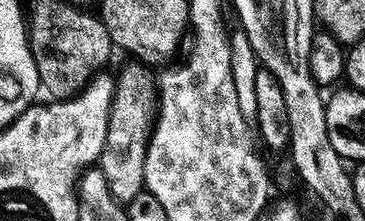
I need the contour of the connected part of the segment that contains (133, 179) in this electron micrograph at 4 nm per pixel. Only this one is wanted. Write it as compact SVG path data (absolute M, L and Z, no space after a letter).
M141 63L129 64L133 65L127 66L115 77L117 91L113 94L107 139L99 158L99 167L103 171L109 195L117 203L128 203L145 189L145 148L151 132L151 106L155 101L155 87L150 70Z

